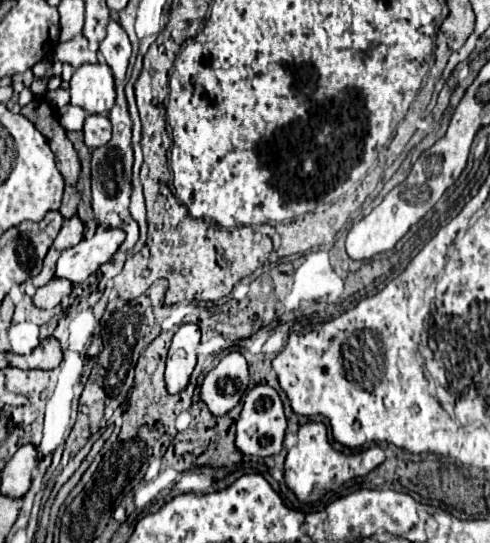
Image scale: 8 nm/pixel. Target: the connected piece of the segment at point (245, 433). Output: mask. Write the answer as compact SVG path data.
M264 384L254 386L244 398L244 406L236 422L238 450L246 456L274 456L282 450L284 432L286 432L286 416L284 416L284 408L282 408L282 400L278 392Z

